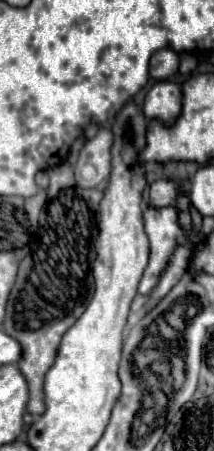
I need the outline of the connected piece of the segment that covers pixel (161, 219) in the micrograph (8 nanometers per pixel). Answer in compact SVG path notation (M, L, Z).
M148 207L144 211L144 229L150 241L150 261L138 287L140 295L148 295L158 285L160 273L166 269L174 247L184 243L184 233L178 225L178 213L174 207Z

